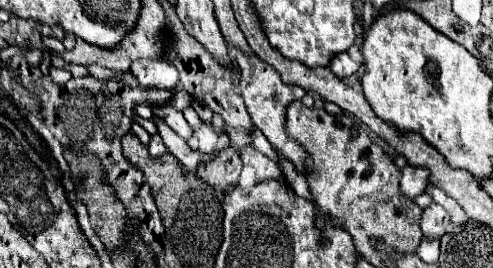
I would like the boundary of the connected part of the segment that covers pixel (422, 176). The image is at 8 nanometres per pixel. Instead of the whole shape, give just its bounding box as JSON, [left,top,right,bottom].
[400,167,430,199]

